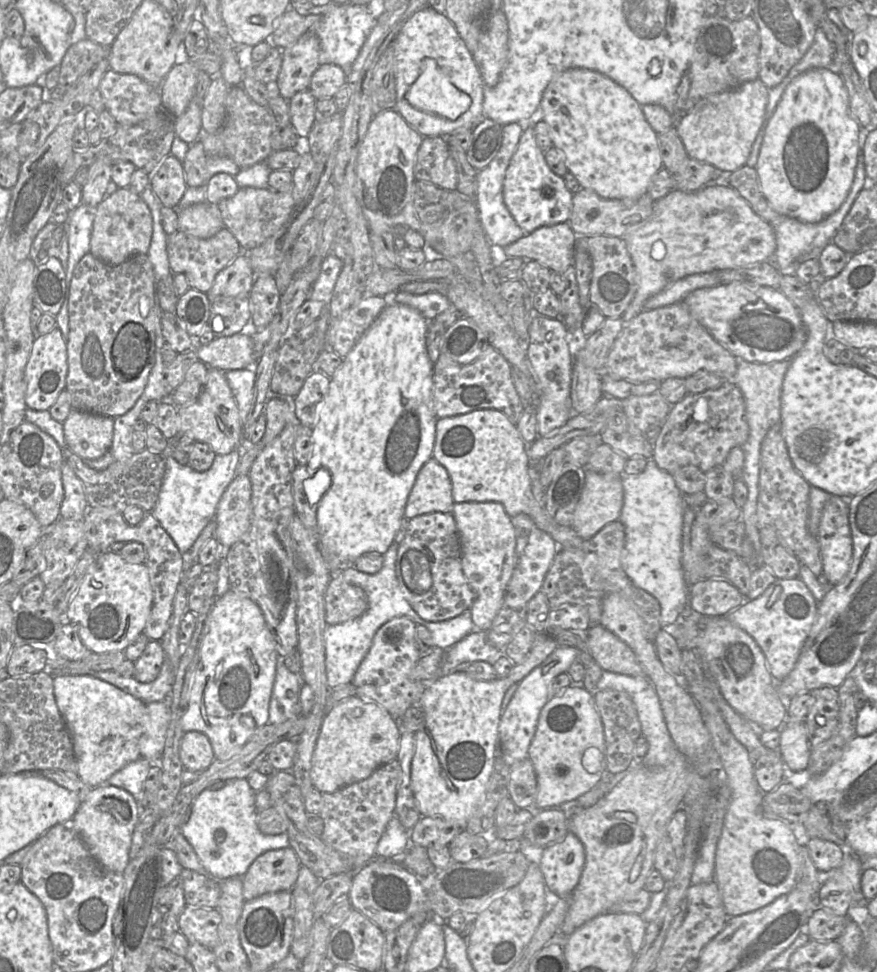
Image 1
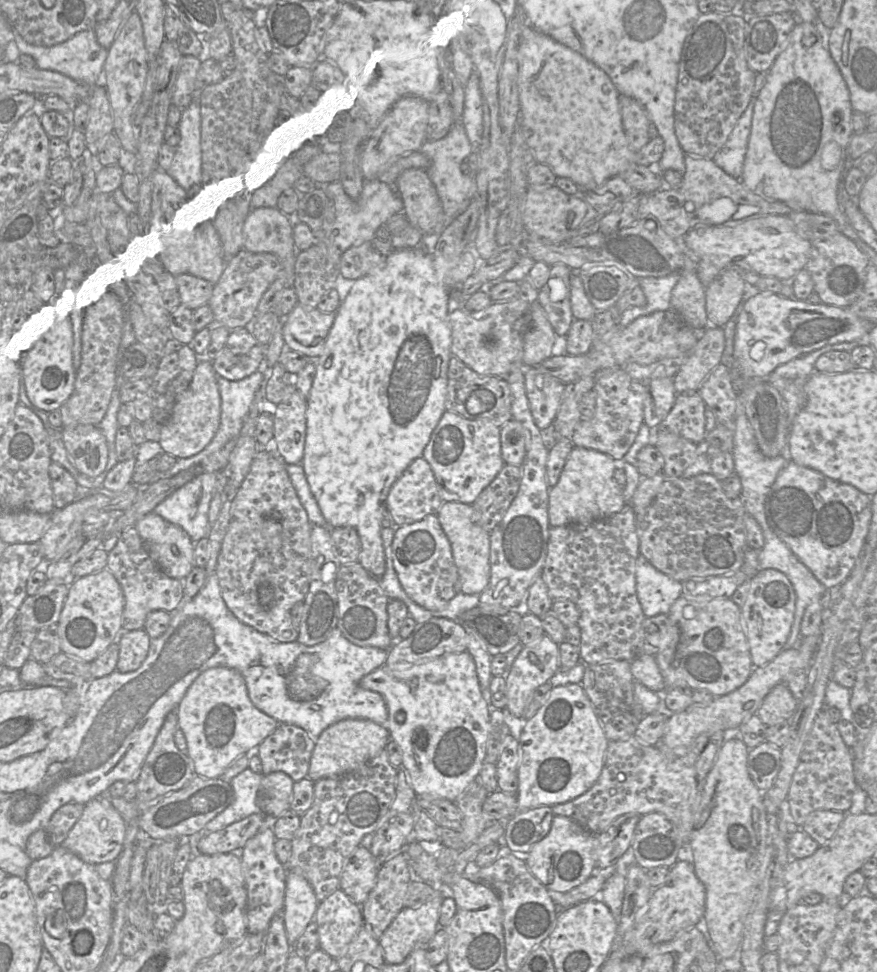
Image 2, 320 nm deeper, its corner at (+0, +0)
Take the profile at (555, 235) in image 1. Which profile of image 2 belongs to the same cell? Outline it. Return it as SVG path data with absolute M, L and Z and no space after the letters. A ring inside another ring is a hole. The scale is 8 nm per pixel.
M469 243L464 251L456 258L445 258L439 253L423 252L422 249L394 249L386 260L371 269L368 274L352 280L352 286L340 302L335 319L328 333L321 353L315 361L316 373L307 396L306 436L304 454L301 464L311 492L327 522L332 527L350 526L359 535L361 550L358 562L375 578L381 578L386 569L385 554L381 537L381 508L385 505L386 497L392 484L416 458L423 456L433 430L446 410L448 366L451 358L451 326L449 313L452 305L452 291L458 289L472 275L480 262L480 257L473 243Z

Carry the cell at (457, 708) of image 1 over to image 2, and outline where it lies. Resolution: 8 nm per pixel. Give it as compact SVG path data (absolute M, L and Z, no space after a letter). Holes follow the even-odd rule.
M467 650L447 653L423 663L384 664L364 676L359 686L377 692L384 698L388 710L386 729L390 740L394 740L402 750L401 766L417 796L431 795L453 802L478 779L486 756L490 711L479 684L475 662Z

